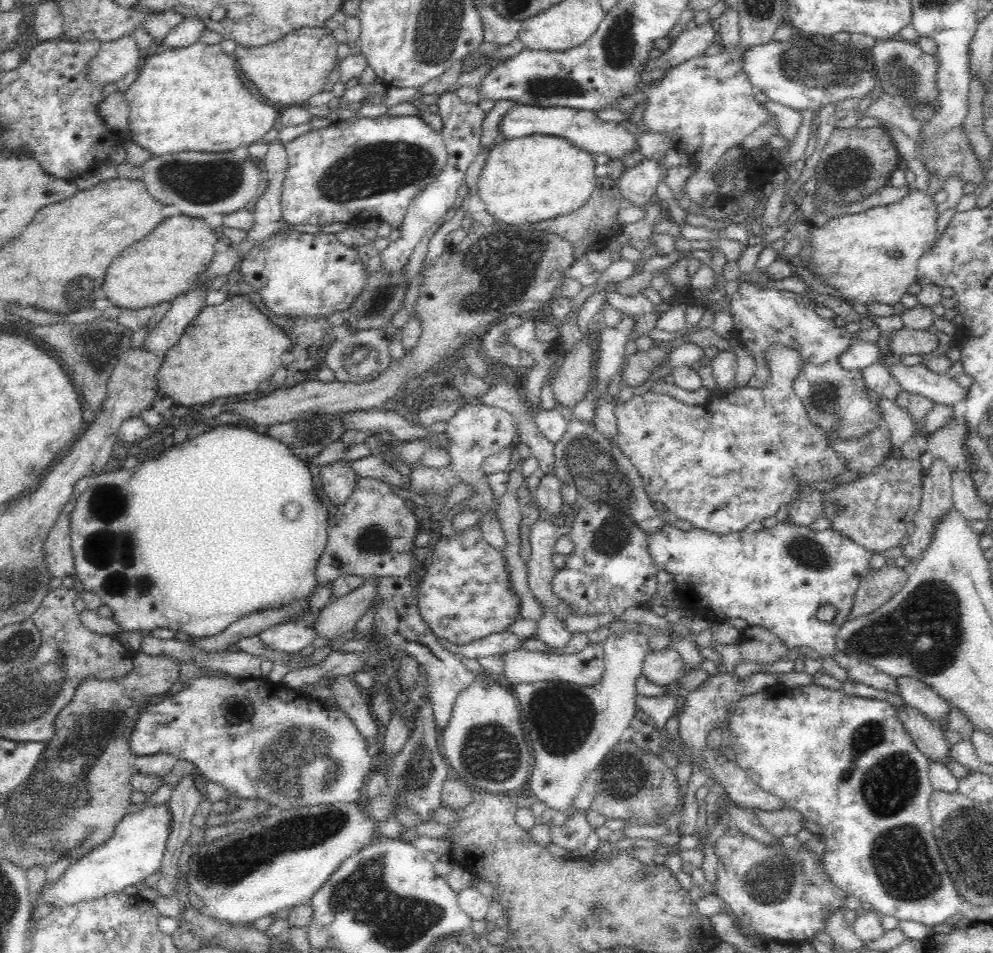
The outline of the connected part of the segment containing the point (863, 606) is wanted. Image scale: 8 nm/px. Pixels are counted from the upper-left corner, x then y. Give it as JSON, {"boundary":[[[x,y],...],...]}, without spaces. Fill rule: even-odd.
{"boundary":[[[884,565],[878,570],[870,569],[860,581],[860,586],[855,592],[854,602],[852,602],[852,608],[850,608],[844,623],[878,610],[902,590],[907,576],[908,569],[898,568],[895,565]]]}

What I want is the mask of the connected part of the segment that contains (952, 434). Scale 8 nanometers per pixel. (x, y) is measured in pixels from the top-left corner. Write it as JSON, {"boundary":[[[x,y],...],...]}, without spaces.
{"boundary":[[[953,418],[946,428],[926,435],[928,443],[926,451],[936,458],[943,458],[951,470],[970,470],[970,457],[965,445],[965,437],[968,435],[968,428],[964,419]]]}

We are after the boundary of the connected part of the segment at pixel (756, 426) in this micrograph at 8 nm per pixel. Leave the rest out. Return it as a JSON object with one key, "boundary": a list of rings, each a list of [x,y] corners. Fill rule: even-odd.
{"boundary":[[[772,345],[768,352],[768,365],[770,365],[769,381],[763,387],[735,388],[731,386],[724,394],[716,398],[716,401],[706,402],[699,405],[688,405],[676,400],[668,394],[656,394],[645,390],[643,395],[633,395],[629,400],[616,402],[613,406],[614,415],[617,419],[617,438],[615,444],[628,457],[628,460],[640,471],[645,489],[654,502],[662,502],[665,508],[674,512],[680,520],[687,520],[694,529],[706,530],[717,535],[731,532],[739,533],[747,528],[752,522],[763,521],[768,516],[776,514],[776,510],[781,506],[788,505],[788,502],[798,494],[800,484],[804,486],[806,482],[822,482],[831,480],[834,476],[842,474],[846,470],[844,461],[834,453],[832,446],[828,445],[825,432],[812,423],[801,398],[792,389],[792,380],[800,373],[801,357],[796,350],[789,350],[784,345]]]}

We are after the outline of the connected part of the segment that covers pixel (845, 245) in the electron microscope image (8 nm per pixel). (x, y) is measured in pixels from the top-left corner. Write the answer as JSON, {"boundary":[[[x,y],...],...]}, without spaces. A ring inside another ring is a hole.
{"boundary":[[[909,185],[898,202],[876,206],[862,212],[832,217],[822,227],[812,226],[810,231],[813,253],[811,267],[826,285],[838,290],[844,298],[861,305],[880,303],[895,305],[916,281],[916,262],[937,238],[937,204],[926,190]]]}

